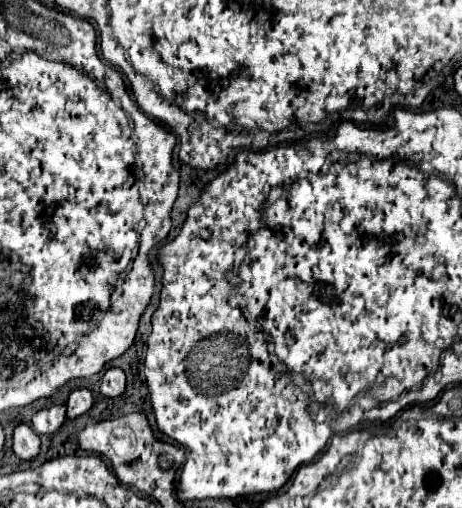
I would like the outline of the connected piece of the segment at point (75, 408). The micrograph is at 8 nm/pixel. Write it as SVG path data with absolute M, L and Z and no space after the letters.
M76 389L70 393L66 407L68 407L68 419L76 419L84 415L94 405L94 397L88 389Z

